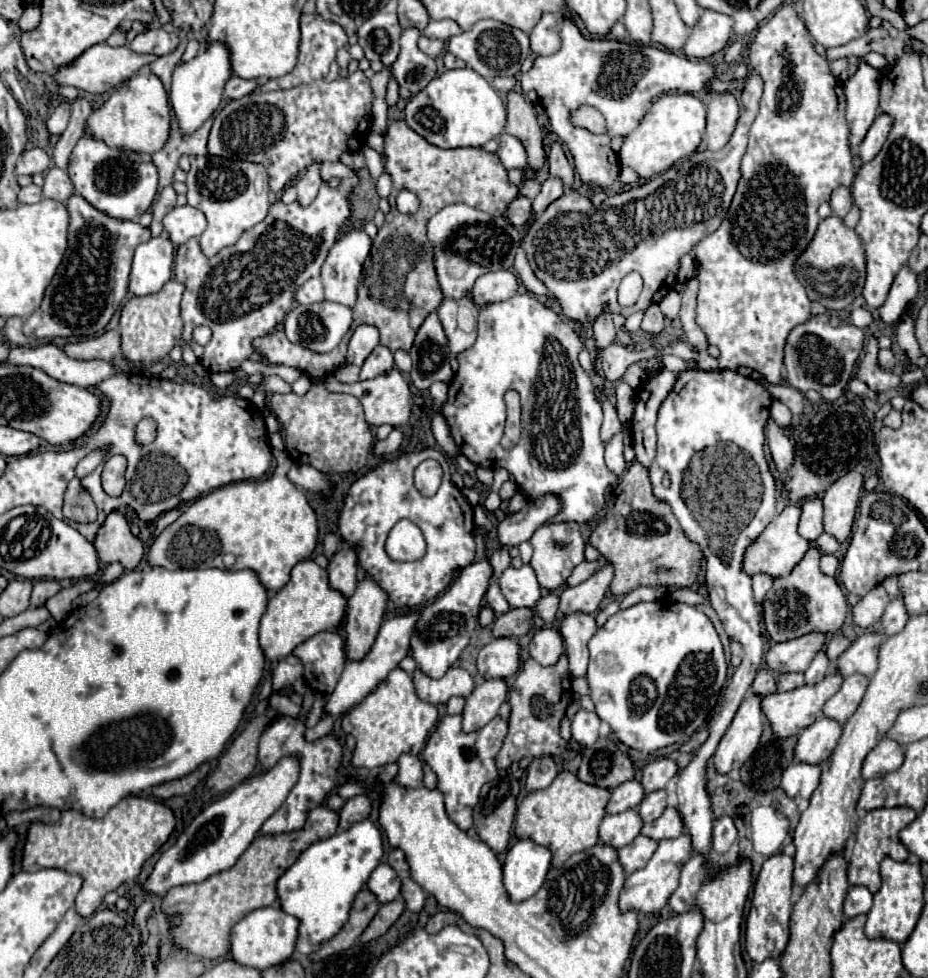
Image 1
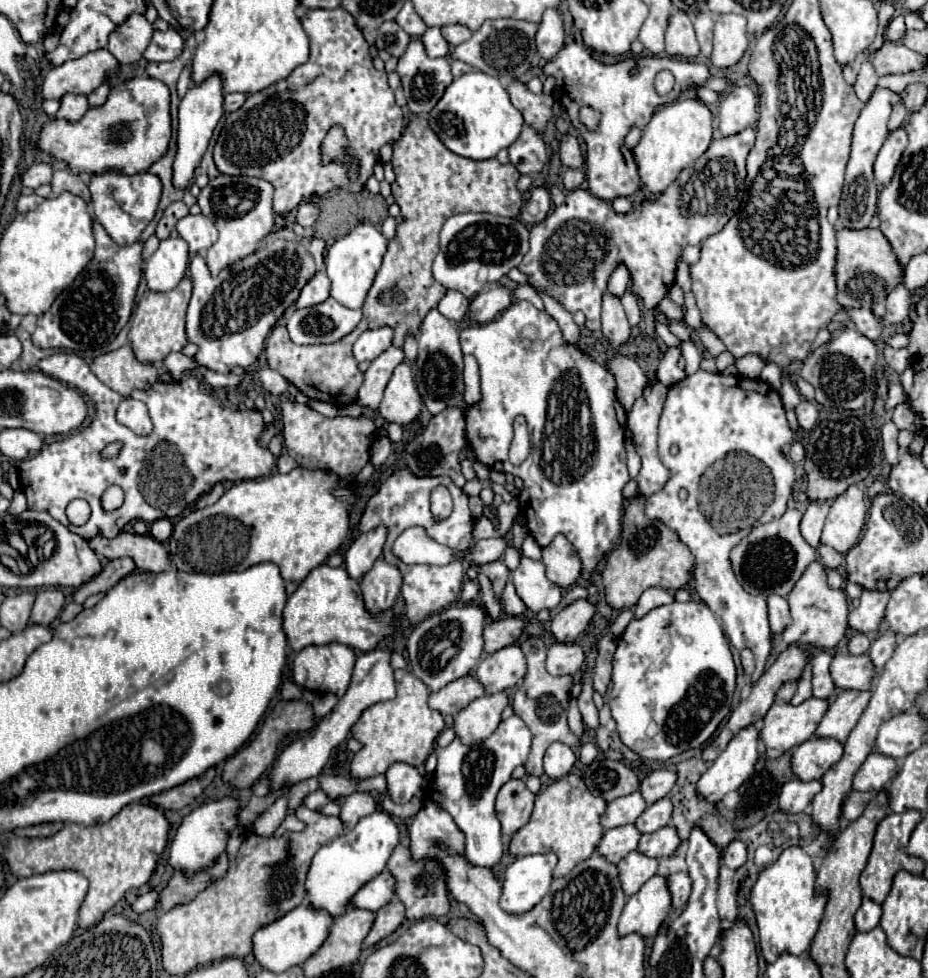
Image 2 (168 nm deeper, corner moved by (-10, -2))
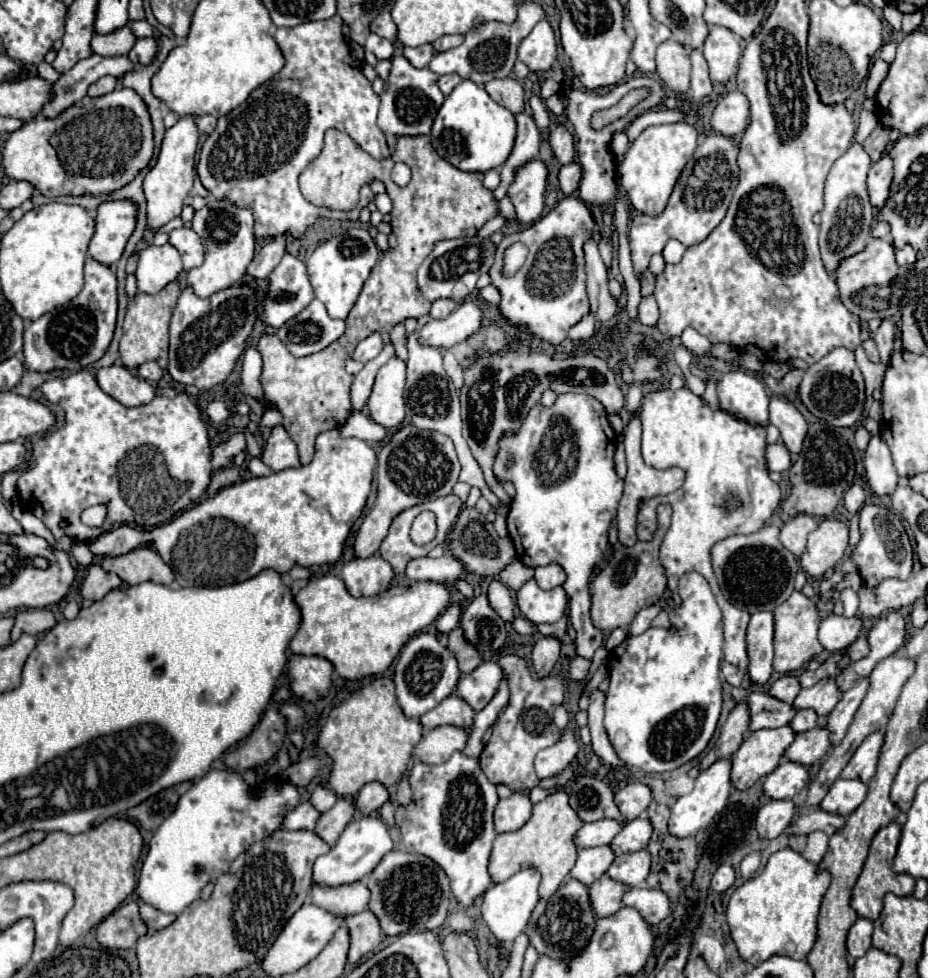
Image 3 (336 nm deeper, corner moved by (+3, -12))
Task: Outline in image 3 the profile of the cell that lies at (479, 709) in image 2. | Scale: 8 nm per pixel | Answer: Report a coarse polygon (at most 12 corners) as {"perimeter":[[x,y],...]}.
{"perimeter":[[436,727],[420,739],[412,757],[444,763],[466,741],[458,727]]}

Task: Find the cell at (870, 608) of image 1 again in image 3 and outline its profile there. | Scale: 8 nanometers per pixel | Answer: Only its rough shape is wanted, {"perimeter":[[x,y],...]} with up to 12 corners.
{"perimeter":[[830,613],[818,641],[840,651],[858,639],[862,619]]}

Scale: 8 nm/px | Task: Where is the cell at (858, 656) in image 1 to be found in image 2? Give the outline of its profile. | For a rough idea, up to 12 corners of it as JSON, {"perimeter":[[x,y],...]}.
{"perimeter":[[835,655],[831,677],[839,689],[869,689],[873,661]]}

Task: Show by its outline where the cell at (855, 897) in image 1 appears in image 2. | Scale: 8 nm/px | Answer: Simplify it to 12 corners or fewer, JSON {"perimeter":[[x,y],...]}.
{"perimeter":[[863,897],[855,913],[857,931],[879,925],[881,905]]}

